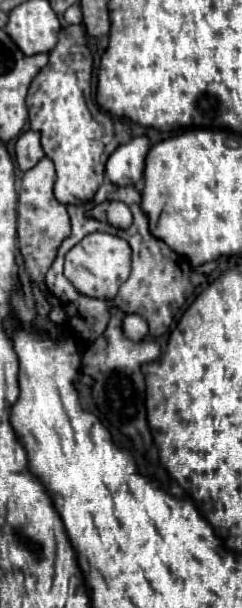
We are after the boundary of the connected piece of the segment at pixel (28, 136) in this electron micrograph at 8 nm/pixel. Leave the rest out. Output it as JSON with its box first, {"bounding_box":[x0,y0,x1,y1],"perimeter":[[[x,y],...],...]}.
{"bounding_box":[16,130,44,170],"perimeter":[[[26,130],[16,142],[16,162],[20,170],[30,170],[38,160],[44,158],[44,150],[40,146],[40,132]]]}

